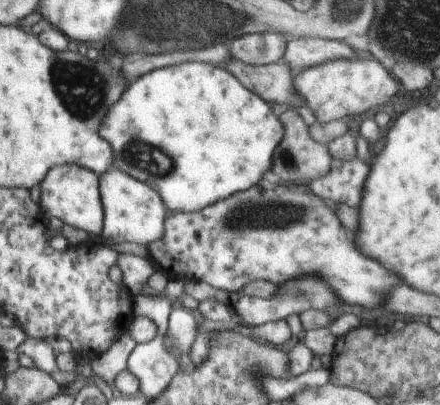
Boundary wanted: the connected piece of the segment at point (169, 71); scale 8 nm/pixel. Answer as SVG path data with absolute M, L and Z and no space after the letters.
M189 60L185 63L161 67L160 70L153 70L135 80L129 86L127 94L123 96L123 102L113 106L111 114L107 114L107 122L103 122L101 136L111 144L111 147L116 152L117 164L115 164L115 168L146 183L149 187L153 187L165 200L165 204L170 208L171 213L195 213L230 198L231 194L236 194L241 192L241 190L245 191L247 188L251 188L251 186L256 186L261 181L261 178L263 178L263 174L267 170L271 170L273 154L283 139L284 127L278 118L278 113L272 109L272 106L243 86L235 76L232 76L231 72L210 63Z

